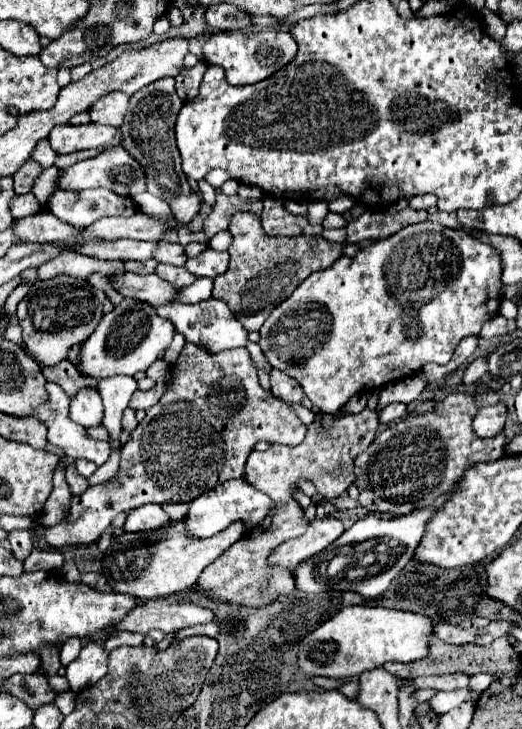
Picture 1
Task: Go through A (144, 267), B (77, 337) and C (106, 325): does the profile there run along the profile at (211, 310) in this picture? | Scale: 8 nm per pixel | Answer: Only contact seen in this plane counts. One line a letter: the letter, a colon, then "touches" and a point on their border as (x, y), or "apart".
A: apart
B: apart
C: touches (165, 318)

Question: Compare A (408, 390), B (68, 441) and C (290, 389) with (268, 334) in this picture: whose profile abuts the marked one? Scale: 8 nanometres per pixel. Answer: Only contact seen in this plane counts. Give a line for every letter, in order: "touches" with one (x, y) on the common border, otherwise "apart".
A: touches (398, 379)
B: apart
C: touches (292, 378)

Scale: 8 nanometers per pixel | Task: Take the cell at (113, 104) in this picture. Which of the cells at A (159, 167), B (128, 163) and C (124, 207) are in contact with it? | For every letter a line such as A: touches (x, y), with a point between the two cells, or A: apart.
A: touches (125, 112)
B: apart
C: apart

